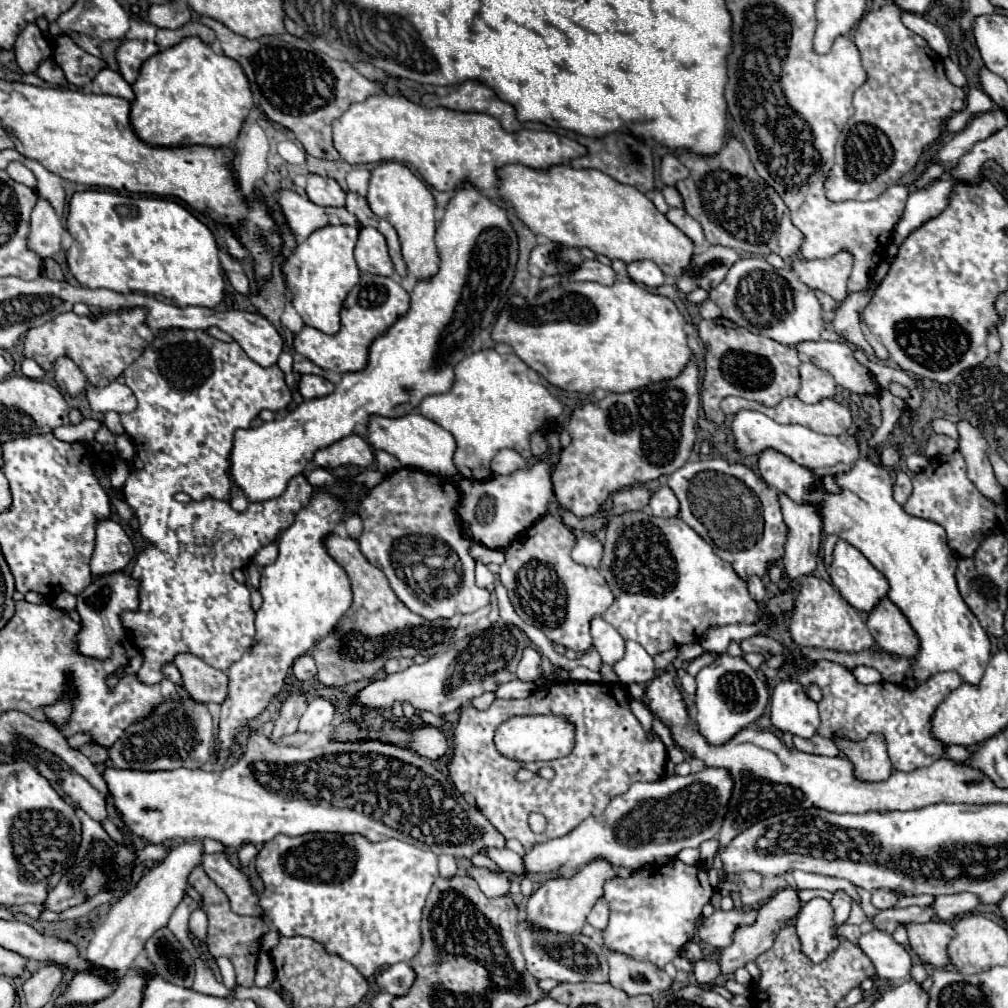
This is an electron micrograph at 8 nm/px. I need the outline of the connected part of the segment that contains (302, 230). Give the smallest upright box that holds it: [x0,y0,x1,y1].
[277,190,359,238]

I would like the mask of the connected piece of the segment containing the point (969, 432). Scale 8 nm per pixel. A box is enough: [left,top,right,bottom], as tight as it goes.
[957,422,1005,504]

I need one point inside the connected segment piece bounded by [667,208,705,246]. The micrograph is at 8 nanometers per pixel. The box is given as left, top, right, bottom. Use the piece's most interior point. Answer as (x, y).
(678, 216)

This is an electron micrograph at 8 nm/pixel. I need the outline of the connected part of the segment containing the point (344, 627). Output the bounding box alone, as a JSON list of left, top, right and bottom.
[313,534,453,688]

